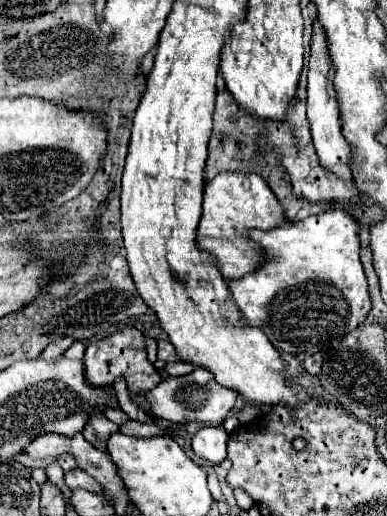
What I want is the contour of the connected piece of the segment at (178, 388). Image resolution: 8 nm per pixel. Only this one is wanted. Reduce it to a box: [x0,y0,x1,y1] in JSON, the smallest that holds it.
[144,367,238,425]

